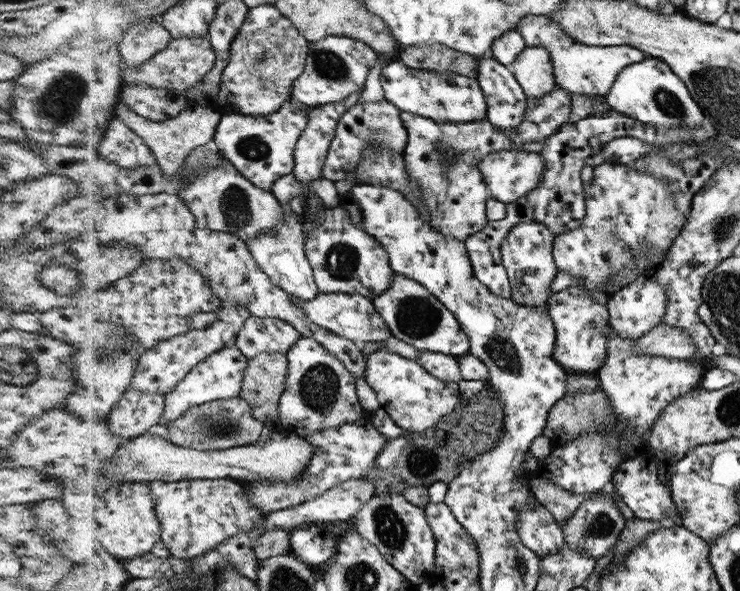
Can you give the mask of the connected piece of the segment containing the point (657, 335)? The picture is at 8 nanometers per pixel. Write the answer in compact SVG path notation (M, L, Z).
M659 325L637 339L635 349L646 356L666 356L688 359L694 356L696 344L682 328Z

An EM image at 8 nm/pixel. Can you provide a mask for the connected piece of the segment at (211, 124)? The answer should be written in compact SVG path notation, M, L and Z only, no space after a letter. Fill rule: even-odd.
M123 99L117 106L117 117L126 121L139 136L153 148L157 154L158 162L162 166L162 170L166 172L168 178L174 178L180 168L186 164L186 158L192 154L194 148L198 146L209 145L212 146L218 134L218 126L224 118L224 114L216 107L203 107L199 104L191 105L188 109L184 110L180 116L166 120L166 122L156 122L145 116L139 115L130 105L126 104Z

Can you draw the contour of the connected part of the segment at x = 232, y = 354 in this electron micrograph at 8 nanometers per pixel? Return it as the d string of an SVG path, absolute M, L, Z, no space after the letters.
M236 345L228 347L209 356L172 392L166 396L166 412L161 429L164 430L172 421L179 420L192 408L202 406L215 400L240 397L243 391L245 375L249 367L249 356Z

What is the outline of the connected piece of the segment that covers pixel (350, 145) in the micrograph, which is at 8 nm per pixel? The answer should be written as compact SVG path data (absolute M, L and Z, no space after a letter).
M385 98L379 101L356 103L350 107L344 115L338 119L337 130L334 135L332 148L329 150L329 158L323 176L330 180L351 180L353 184L362 182L361 176L356 172L362 154L366 147L380 143L382 147L390 147L390 151L402 151L408 146L409 131L401 116L401 109L393 101Z

